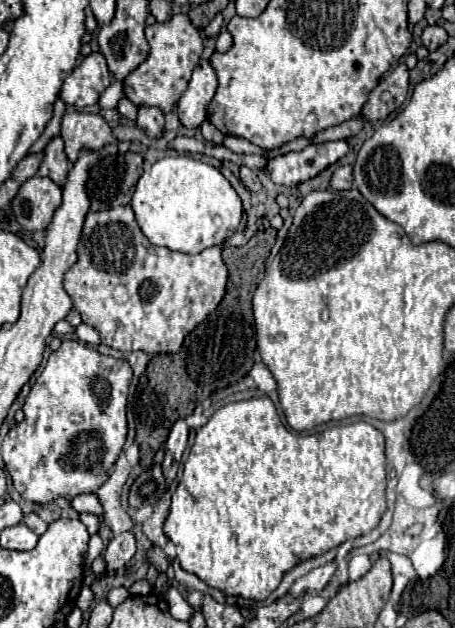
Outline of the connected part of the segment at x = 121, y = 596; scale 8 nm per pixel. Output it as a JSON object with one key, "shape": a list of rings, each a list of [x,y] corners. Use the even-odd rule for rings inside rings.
{"shape":[[[115,587],[115,589],[109,589],[109,593],[107,593],[107,601],[109,601],[111,607],[117,607],[119,603],[125,601],[127,595],[129,595],[129,591],[127,591],[125,587]]]}

